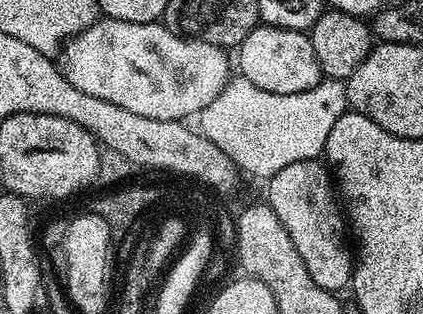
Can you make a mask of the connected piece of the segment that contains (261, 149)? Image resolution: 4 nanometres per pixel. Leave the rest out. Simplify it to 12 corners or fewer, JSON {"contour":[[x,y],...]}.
{"contour":[[236,75],[199,134],[264,181],[321,156],[343,80],[274,94]]}

